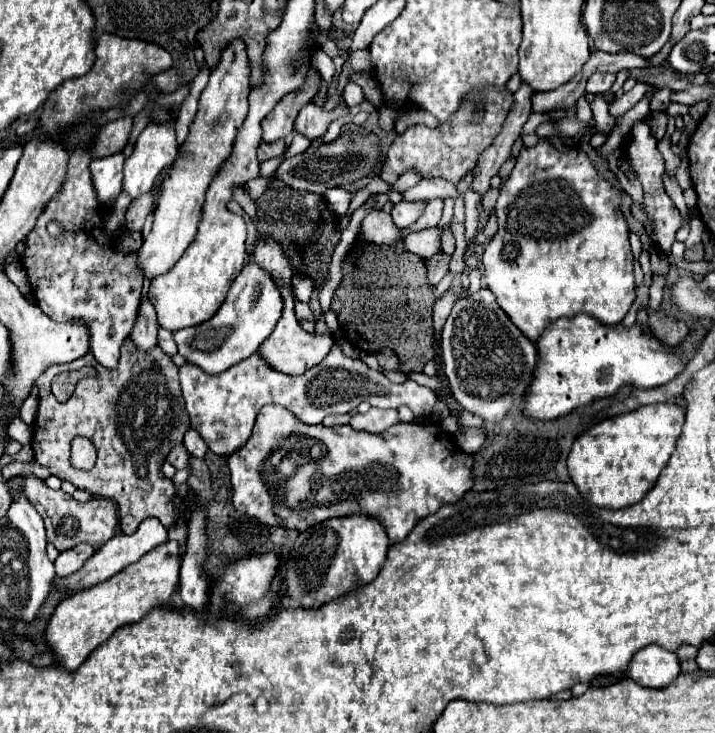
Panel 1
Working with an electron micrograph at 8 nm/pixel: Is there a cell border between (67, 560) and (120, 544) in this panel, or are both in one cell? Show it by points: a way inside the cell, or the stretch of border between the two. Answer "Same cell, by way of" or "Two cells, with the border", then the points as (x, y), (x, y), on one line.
Two cells, with the border (56, 576), (68, 577), (72, 575), (75, 571), (81, 569), (87, 562), (87, 559), (95, 554), (97, 549)

